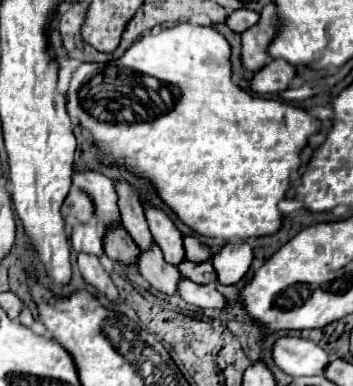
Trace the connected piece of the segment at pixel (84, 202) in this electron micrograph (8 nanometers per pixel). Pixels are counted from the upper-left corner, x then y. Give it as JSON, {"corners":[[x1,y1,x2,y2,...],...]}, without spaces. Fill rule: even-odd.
{"corners":[[70,191,62,205,62,217,72,219,76,223,88,223,92,215,94,215,94,205,90,197,82,191]]}

